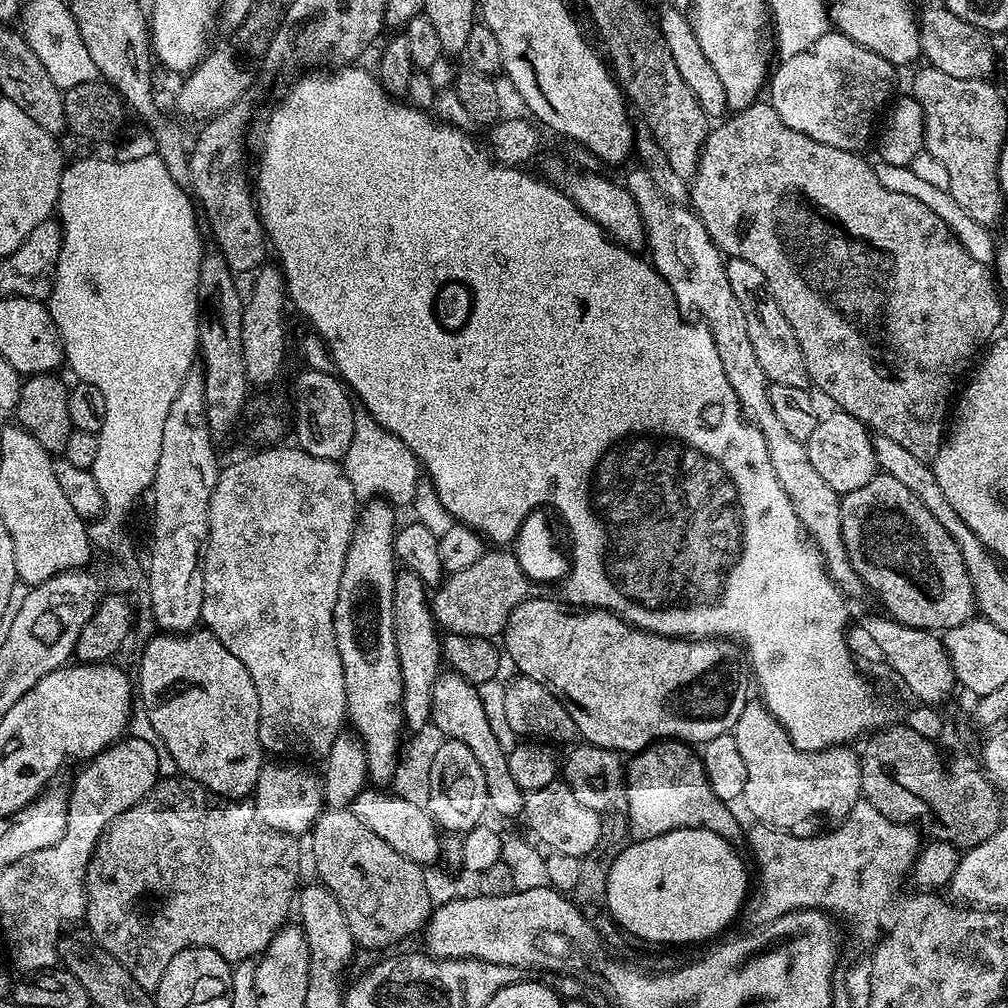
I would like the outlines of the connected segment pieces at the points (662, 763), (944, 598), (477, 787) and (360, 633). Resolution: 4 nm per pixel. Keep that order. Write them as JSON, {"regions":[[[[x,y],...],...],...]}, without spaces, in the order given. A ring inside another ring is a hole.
{"regions":[[[[661,740],[649,744],[629,760],[632,761],[629,764],[627,761],[622,776],[622,800],[628,803],[624,803],[628,831],[636,840],[683,828],[701,828],[726,838],[737,850],[745,847],[745,825],[740,825],[739,818],[732,813],[733,805],[714,794],[699,755],[687,743]]],[[[877,474],[864,486],[858,486],[858,490],[843,493],[840,518],[846,554],[854,570],[860,575],[865,589],[869,593],[872,591],[884,603],[883,611],[889,617],[908,627],[947,630],[962,626],[962,622],[977,615],[970,574],[966,574],[958,542],[950,538],[950,534],[942,527],[942,522],[938,522],[938,518],[934,518],[934,514],[930,514],[930,510],[922,506],[920,499],[906,486],[902,486],[902,482],[898,482],[898,478]]],[[[445,739],[444,745],[439,747],[430,768],[430,782],[426,788],[429,791],[426,809],[444,832],[466,833],[481,823],[485,819],[484,812],[489,811],[482,766],[478,766],[478,758],[470,754],[470,749],[457,740]]],[[[383,498],[369,499],[367,503],[359,509],[356,529],[352,532],[352,541],[348,547],[346,562],[342,566],[342,582],[338,586],[338,602],[334,606],[334,634],[336,635],[338,654],[342,658],[342,670],[346,678],[346,702],[348,703],[346,720],[350,725],[351,731],[359,736],[360,741],[364,744],[364,753],[366,754],[366,762],[368,763],[368,778],[369,781],[376,786],[384,786],[384,783],[386,783],[388,779],[391,781],[393,777],[395,777],[398,763],[398,754],[396,756],[396,751],[398,751],[399,748],[401,751],[402,748],[402,742],[400,746],[400,728],[403,729],[405,727],[401,704],[402,672],[398,666],[397,647],[394,646],[394,614],[392,613],[394,610],[394,582],[398,575],[398,561],[396,559],[396,551],[394,550],[398,519],[396,520],[396,516],[392,511],[394,511],[393,505]]]]}

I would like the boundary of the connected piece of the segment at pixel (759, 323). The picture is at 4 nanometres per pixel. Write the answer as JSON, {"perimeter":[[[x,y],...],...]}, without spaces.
{"perimeter":[[[731,257],[726,263],[726,278],[730,278],[730,290],[734,290],[738,306],[742,306],[750,343],[754,345],[754,354],[762,365],[762,374],[766,374],[768,383],[805,387],[809,378],[806,362],[802,358],[802,346],[798,346],[798,338],[794,338],[794,330],[790,330],[786,314],[782,314],[782,306],[778,306],[778,302],[774,302],[774,298],[768,293],[766,274],[762,274],[758,266],[746,262],[746,258]]]}

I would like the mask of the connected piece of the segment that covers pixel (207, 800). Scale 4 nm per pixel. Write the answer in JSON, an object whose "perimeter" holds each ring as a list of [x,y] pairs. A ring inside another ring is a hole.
{"perimeter":[[[175,774],[169,780],[157,779],[156,785],[144,799],[139,800],[132,808],[127,808],[118,818],[108,824],[88,864],[88,873],[84,875],[84,895],[88,897],[86,909],[86,928],[91,932],[93,940],[112,956],[117,956],[123,964],[131,966],[132,976],[147,992],[155,993],[158,982],[162,982],[162,974],[166,974],[166,966],[170,966],[170,958],[187,948],[212,948],[219,956],[235,966],[244,960],[259,957],[270,946],[276,932],[285,927],[288,911],[293,911],[294,897],[298,892],[296,879],[300,876],[300,844],[295,835],[284,835],[274,829],[267,828],[256,813],[251,799],[225,800],[222,796],[213,796],[207,788],[194,782],[183,774]]]}

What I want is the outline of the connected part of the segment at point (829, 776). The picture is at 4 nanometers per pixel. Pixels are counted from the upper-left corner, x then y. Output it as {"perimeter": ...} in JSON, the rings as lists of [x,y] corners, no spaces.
{"perimeter":[[[749,699],[748,703],[744,705],[742,714],[738,714],[738,722],[731,733],[734,742],[738,742],[738,751],[742,753],[742,758],[746,762],[746,790],[742,797],[742,804],[745,804],[745,806],[748,807],[748,812],[753,816],[751,818],[753,821],[761,824],[769,824],[770,827],[779,828],[781,830],[795,829],[797,827],[795,824],[804,824],[811,816],[829,816],[829,818],[832,819],[832,822],[839,822],[843,820],[845,816],[848,816],[852,807],[862,799],[860,790],[860,758],[855,751],[853,753],[851,752],[851,747],[837,746],[835,748],[823,748],[821,752],[803,752],[802,750],[798,750],[794,746],[794,742],[790,742],[790,738],[786,734],[784,727],[768,713],[767,708],[764,707],[759,699]]]}

